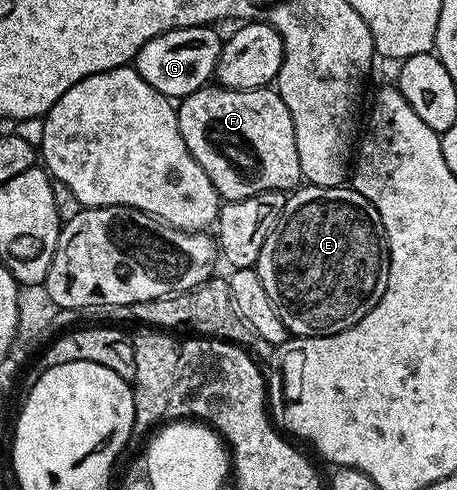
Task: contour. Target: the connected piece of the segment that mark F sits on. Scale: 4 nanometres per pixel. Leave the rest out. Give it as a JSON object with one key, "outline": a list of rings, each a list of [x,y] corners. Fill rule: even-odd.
{"outline":[[[208,85],[197,89],[192,95],[185,96],[178,104],[177,110],[181,137],[185,137],[185,145],[189,149],[189,153],[193,153],[197,165],[201,165],[201,169],[205,169],[205,177],[209,177],[209,181],[213,181],[220,200],[244,199],[245,197],[253,197],[262,191],[282,191],[287,193],[300,186],[303,174],[301,173],[301,161],[297,161],[297,137],[293,133],[293,117],[289,117],[289,109],[285,105],[285,101],[281,101],[278,90],[265,86],[257,89],[231,91],[228,87]]]}

